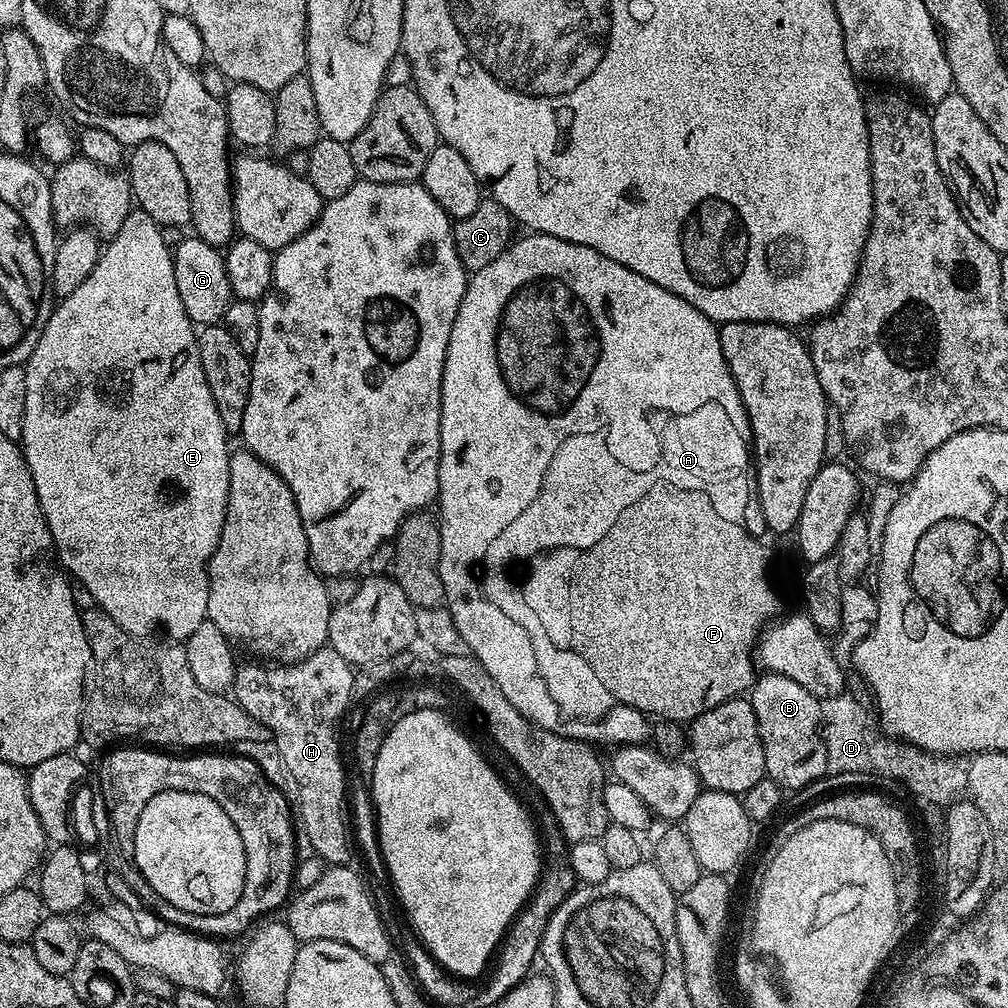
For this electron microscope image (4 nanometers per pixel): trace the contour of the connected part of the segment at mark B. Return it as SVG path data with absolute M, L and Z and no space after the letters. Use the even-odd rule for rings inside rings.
M777 672L761 675L750 689L754 718L758 722L758 734L764 747L767 779L779 784L781 789L797 790L814 783L827 773L826 746L821 740L821 701L806 686L798 686L794 678L786 678Z

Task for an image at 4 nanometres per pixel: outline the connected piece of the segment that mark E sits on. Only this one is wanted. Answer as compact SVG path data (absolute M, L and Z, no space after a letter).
M139 210L129 212L118 234L103 245L89 277L53 307L46 330L40 332L38 346L34 346L24 368L26 414L19 443L34 478L34 490L52 535L54 551L67 575L81 581L94 594L96 607L110 614L110 618L132 636L144 638L151 628L164 627L176 639L173 641L183 642L208 619L208 560L220 541L226 514L226 498L230 490L230 433L224 427L218 406L214 404L214 394L206 382L198 332L183 309L174 278L173 249L164 241L163 235L165 233L150 214Z

